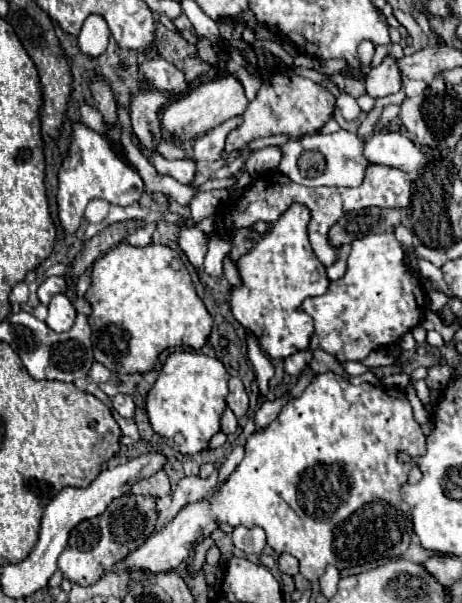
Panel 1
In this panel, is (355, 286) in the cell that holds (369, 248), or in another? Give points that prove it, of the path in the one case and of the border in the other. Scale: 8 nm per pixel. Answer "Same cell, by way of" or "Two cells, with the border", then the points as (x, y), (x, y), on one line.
Same cell, by way of (359, 279)

